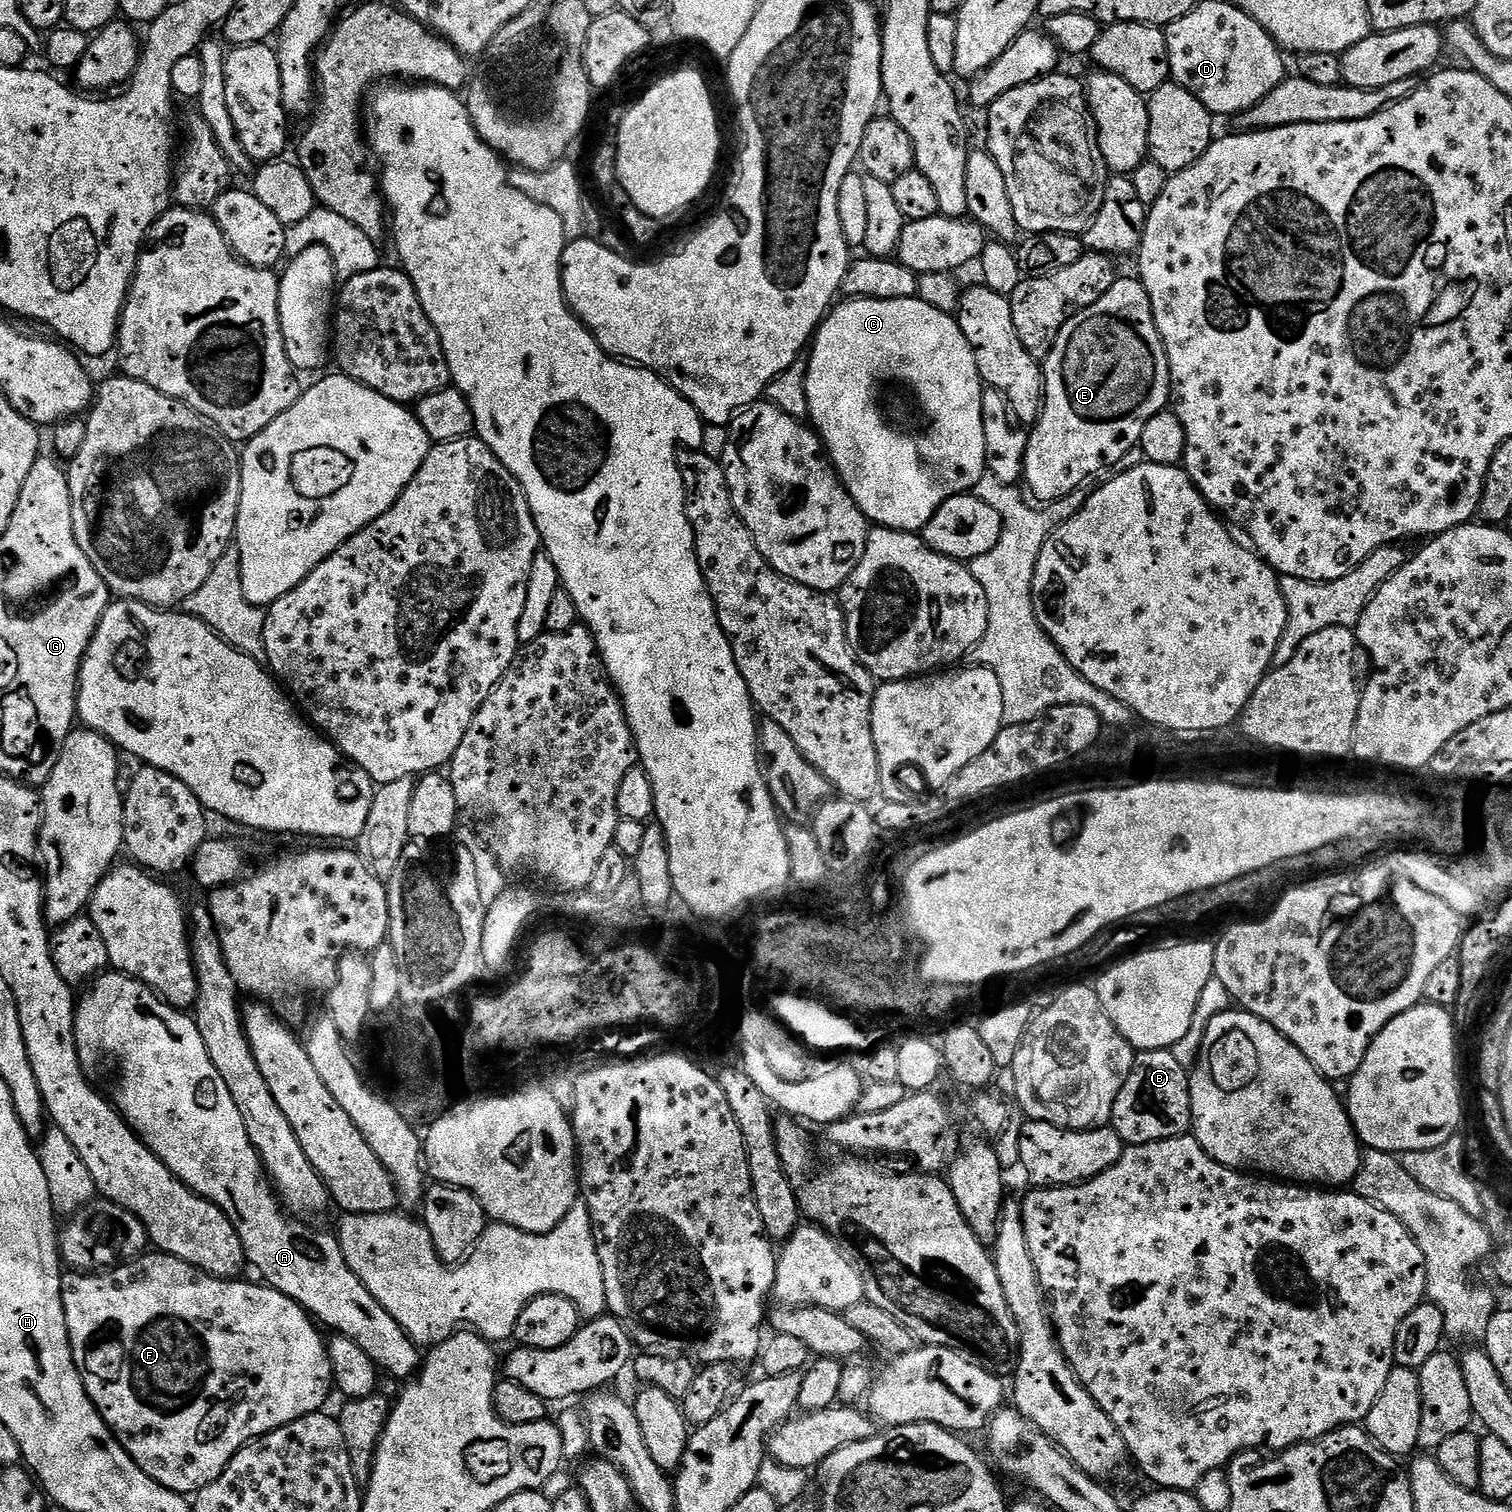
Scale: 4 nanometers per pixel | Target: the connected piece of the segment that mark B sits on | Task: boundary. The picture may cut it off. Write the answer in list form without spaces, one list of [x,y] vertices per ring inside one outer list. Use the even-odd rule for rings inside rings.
[[[1171,1050],[1140,1052],[1130,1078],[1114,1102],[1110,1127],[1123,1138],[1125,1145],[1149,1144],[1192,1132],[1190,1072],[1179,1064]]]

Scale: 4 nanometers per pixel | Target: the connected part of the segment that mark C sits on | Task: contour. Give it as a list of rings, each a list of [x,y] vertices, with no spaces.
[[[919,298],[894,301],[849,299],[843,303],[837,303],[829,311],[816,329],[816,335],[810,344],[812,356],[807,357],[806,376],[806,396],[810,402],[808,420],[824,441],[829,460],[864,517],[873,525],[882,528],[919,533],[930,522],[930,518],[934,518],[942,502],[946,502],[951,496],[971,493],[977,482],[986,475],[986,430],[982,426],[982,398],[986,385],[978,374],[974,350],[970,342],[966,342],[966,334],[962,334],[959,319],[955,315],[938,310]]]

